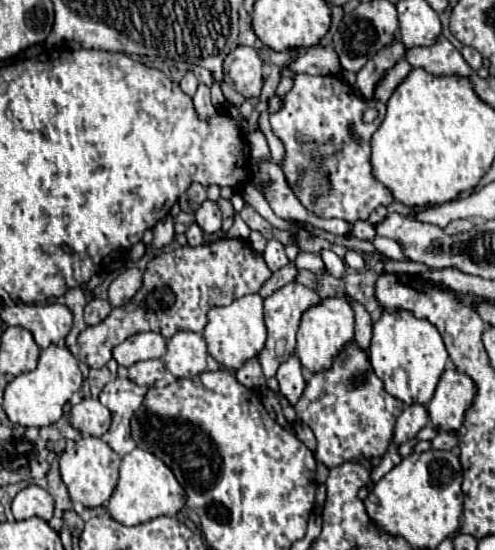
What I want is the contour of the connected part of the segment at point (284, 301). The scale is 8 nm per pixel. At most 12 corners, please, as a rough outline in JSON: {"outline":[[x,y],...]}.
{"outline":[[288,283],[264,299],[268,339],[258,353],[266,379],[296,347],[314,289]]}

